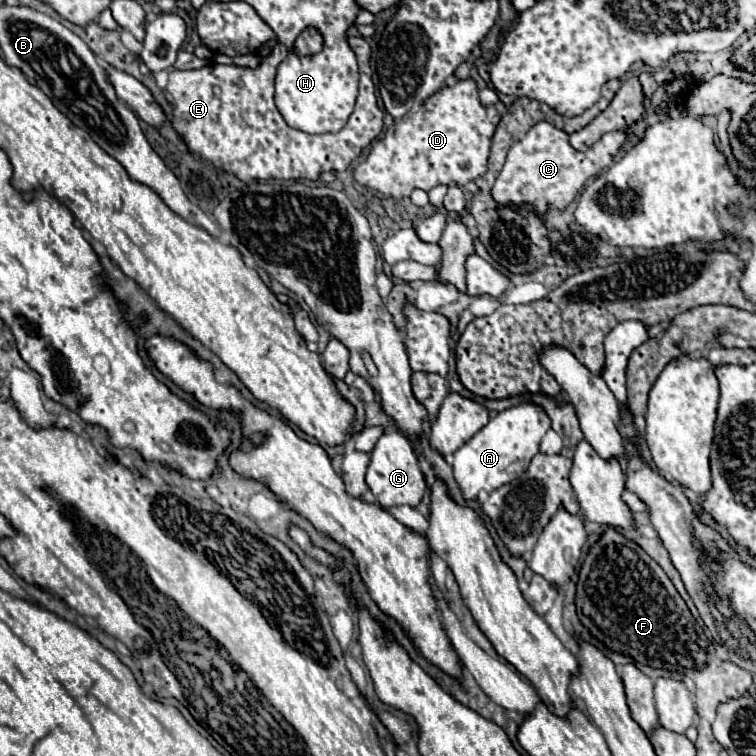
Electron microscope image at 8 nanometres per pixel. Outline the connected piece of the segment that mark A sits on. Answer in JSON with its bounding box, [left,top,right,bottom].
[453,402,551,500]

